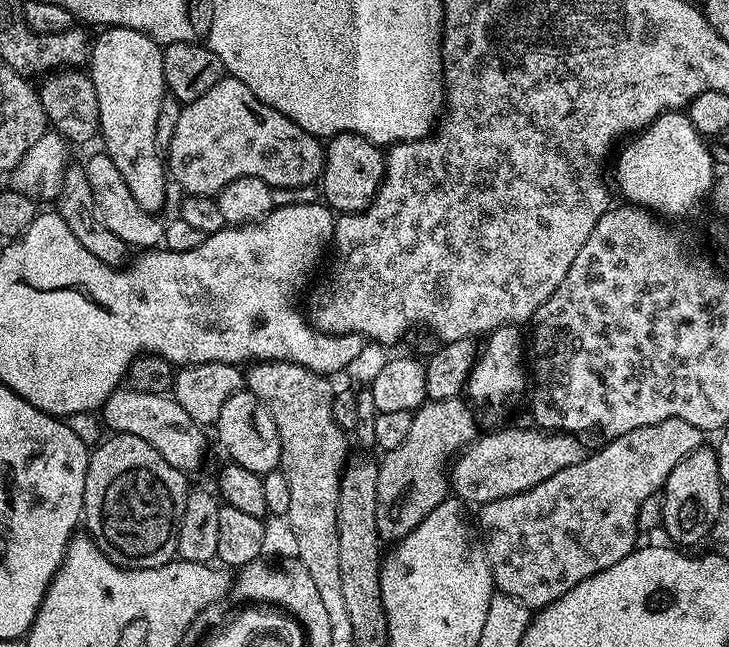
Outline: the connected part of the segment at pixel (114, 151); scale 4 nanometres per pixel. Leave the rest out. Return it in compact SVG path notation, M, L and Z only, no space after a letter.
M104 28L101 33L101 36L97 40L95 37L90 44L90 75L94 82L94 90L98 90L99 139L104 140L103 147L114 162L114 166L118 166L122 178L126 178L126 186L130 186L130 194L134 194L138 206L142 206L142 210L156 214L168 200L168 184L170 185L165 157L156 144L158 110L166 95L162 70L164 49L138 30Z

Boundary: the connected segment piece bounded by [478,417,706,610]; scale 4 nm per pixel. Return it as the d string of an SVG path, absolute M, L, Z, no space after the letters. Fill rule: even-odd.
M680 418L655 422L654 425L611 437L605 443L608 445L598 449L593 456L592 453L585 455L582 462L566 466L566 470L558 470L554 478L546 478L546 482L538 482L538 486L522 494L483 505L479 509L478 532L495 587L530 610L539 610L562 598L566 590L574 590L578 582L614 566L614 562L622 562L622 558L630 555L638 544L638 506L642 506L650 494L663 489L666 478L670 478L670 470L674 470L674 466L678 466L678 462L682 462L682 458L695 448L701 447L705 443L704 438L703 431Z

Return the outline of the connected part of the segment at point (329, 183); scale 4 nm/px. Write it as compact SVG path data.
M353 132L331 137L324 150L324 173L318 181L318 188L324 191L323 203L336 214L361 212L368 207L384 181L384 157L377 145Z

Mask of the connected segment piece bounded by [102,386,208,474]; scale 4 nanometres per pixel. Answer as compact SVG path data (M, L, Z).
M127 386L112 393L102 406L104 420L116 434L134 434L134 438L142 438L142 442L150 442L170 466L179 472L193 474L204 464L204 451L208 448L208 440L204 437L205 429L191 420L190 415L178 406L178 402L168 394L142 394Z

